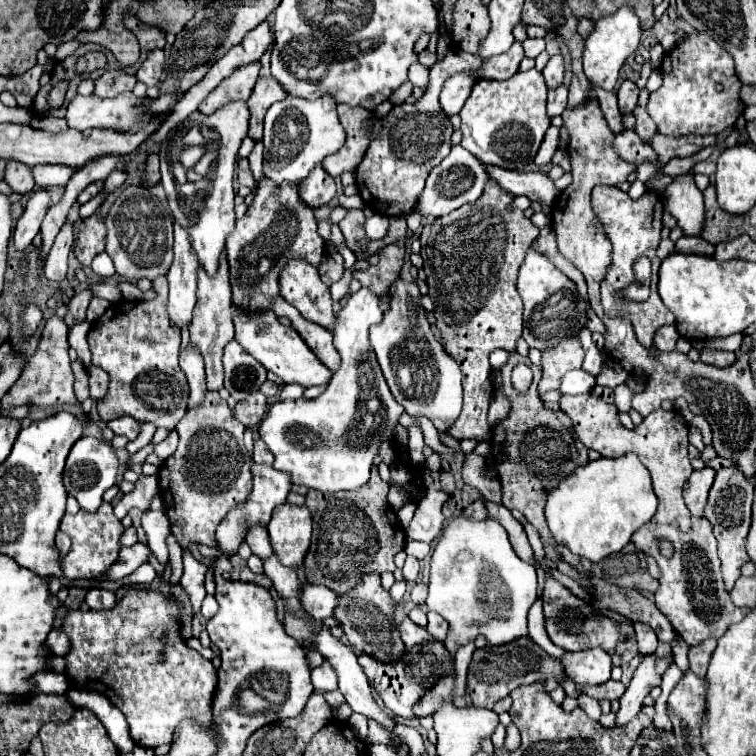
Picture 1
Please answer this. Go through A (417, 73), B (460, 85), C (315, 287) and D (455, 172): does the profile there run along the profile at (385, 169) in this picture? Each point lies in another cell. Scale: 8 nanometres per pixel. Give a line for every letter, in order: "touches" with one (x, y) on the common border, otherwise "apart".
A: touches (428, 79)
B: touches (442, 85)
C: apart
D: touches (426, 177)

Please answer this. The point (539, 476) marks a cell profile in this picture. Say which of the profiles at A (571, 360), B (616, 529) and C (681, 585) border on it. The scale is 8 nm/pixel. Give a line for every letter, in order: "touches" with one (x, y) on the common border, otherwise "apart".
A: touches (539, 381)
B: touches (545, 500)
C: touches (573, 429)

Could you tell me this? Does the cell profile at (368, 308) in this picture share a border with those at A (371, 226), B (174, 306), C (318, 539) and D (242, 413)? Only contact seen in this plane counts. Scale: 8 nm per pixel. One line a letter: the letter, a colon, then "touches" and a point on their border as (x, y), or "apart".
A: apart
B: apart
C: touches (345, 490)
D: touches (264, 415)

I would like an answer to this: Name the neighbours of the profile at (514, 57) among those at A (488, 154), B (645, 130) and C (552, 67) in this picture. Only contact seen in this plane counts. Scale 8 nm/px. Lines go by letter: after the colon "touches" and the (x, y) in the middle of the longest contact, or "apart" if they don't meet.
A: touches (497, 79)
B: apart
C: apart

